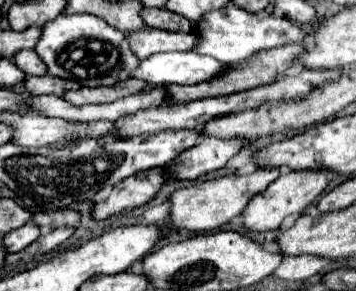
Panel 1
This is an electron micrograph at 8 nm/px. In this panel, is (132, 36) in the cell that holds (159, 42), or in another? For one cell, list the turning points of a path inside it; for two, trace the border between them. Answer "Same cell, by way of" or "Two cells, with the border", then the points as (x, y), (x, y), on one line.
Same cell, by way of (146, 38)

